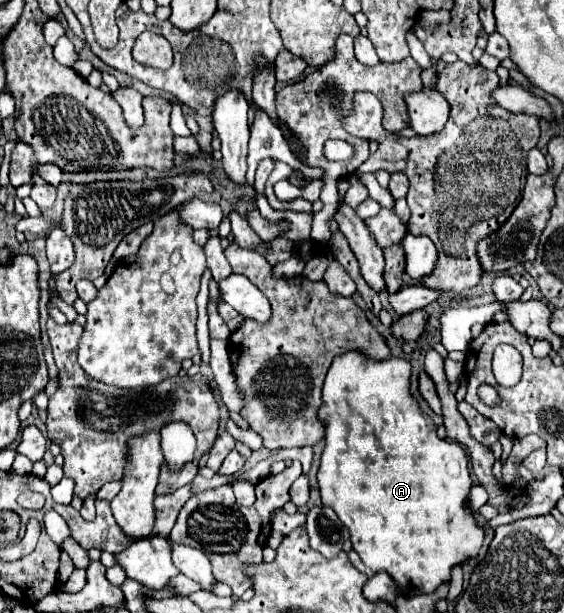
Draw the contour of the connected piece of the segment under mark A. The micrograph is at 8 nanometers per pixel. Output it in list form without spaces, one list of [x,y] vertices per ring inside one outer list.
[[[360,350],[334,358],[322,390],[320,422],[324,424],[324,452],[318,468],[318,486],[322,504],[330,506],[342,524],[350,530],[354,550],[374,572],[388,572],[408,595],[430,594],[442,582],[450,580],[454,564],[476,556],[484,530],[476,526],[466,508],[466,496],[472,486],[468,456],[460,444],[448,444],[438,438],[436,424],[424,414],[410,394],[412,364],[406,358],[388,358],[374,362]]]

